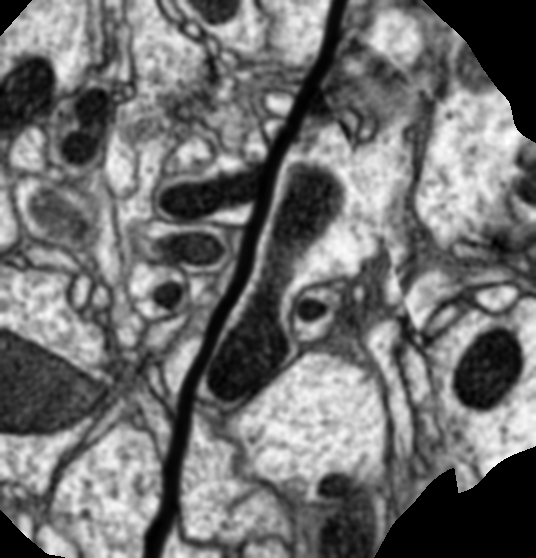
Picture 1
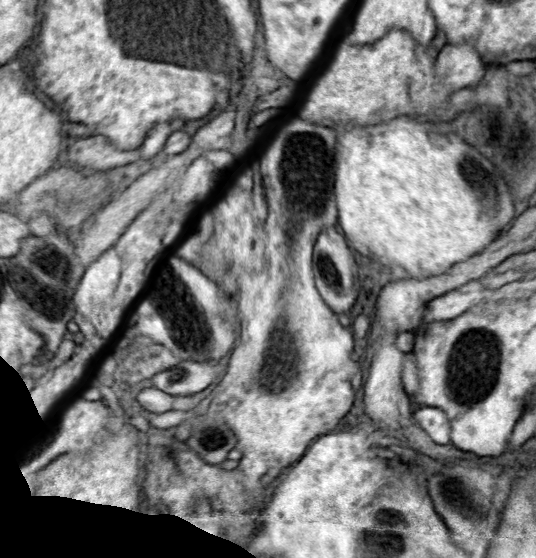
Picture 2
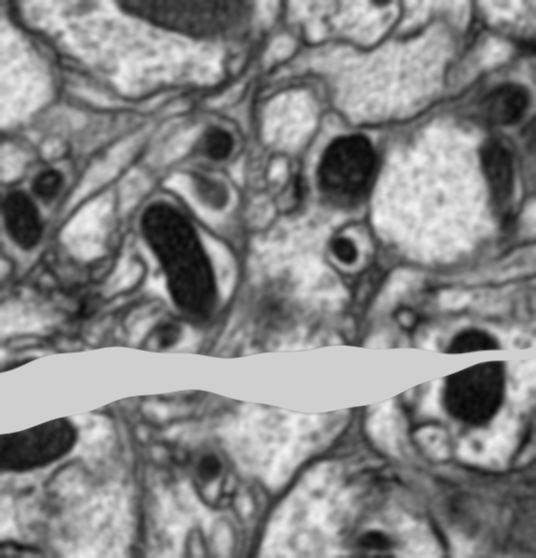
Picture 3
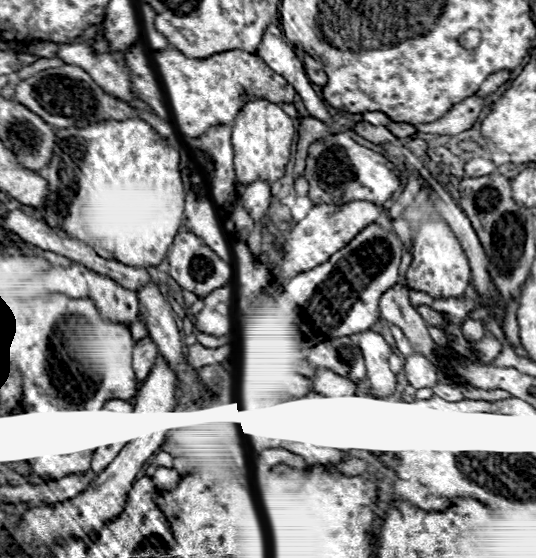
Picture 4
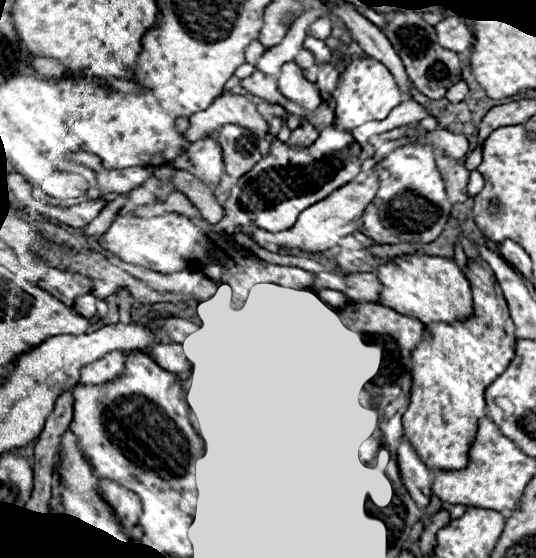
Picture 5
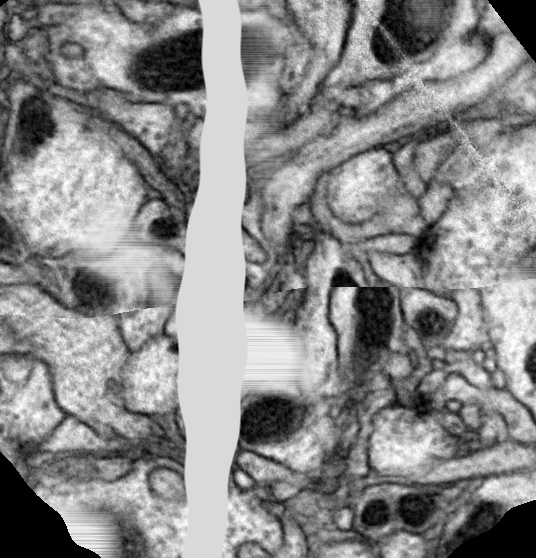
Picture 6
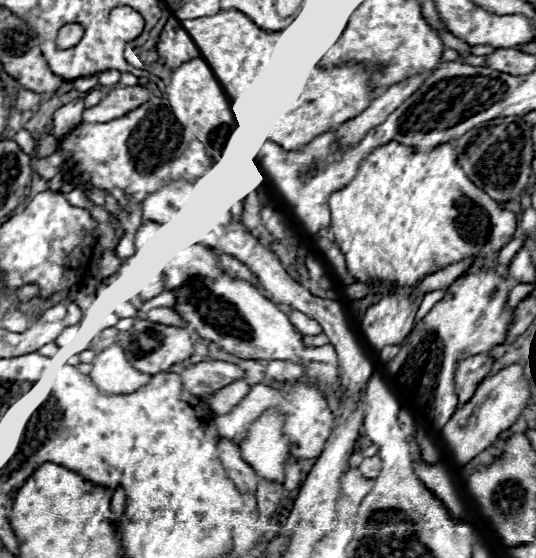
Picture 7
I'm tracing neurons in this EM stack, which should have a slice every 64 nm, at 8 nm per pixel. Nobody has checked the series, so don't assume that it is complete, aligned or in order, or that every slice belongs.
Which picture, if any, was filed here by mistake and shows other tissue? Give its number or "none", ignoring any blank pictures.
none

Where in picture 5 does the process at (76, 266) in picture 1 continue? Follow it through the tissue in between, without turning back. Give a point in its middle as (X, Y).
(518, 111)

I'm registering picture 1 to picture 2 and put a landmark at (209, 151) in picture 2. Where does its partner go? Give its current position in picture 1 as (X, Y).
(132, 307)

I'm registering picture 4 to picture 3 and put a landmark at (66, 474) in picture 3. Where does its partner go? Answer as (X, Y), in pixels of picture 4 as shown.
(466, 501)

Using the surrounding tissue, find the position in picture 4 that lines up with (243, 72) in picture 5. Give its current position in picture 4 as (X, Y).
(427, 391)

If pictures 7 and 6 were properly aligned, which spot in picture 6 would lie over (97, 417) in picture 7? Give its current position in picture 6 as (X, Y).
(522, 318)

